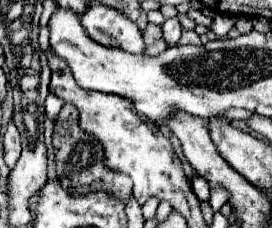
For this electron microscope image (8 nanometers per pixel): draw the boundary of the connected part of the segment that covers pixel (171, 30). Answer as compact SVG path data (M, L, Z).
M177 16L163 22L163 38L169 46L175 46L177 40L181 38L181 22L179 22Z

